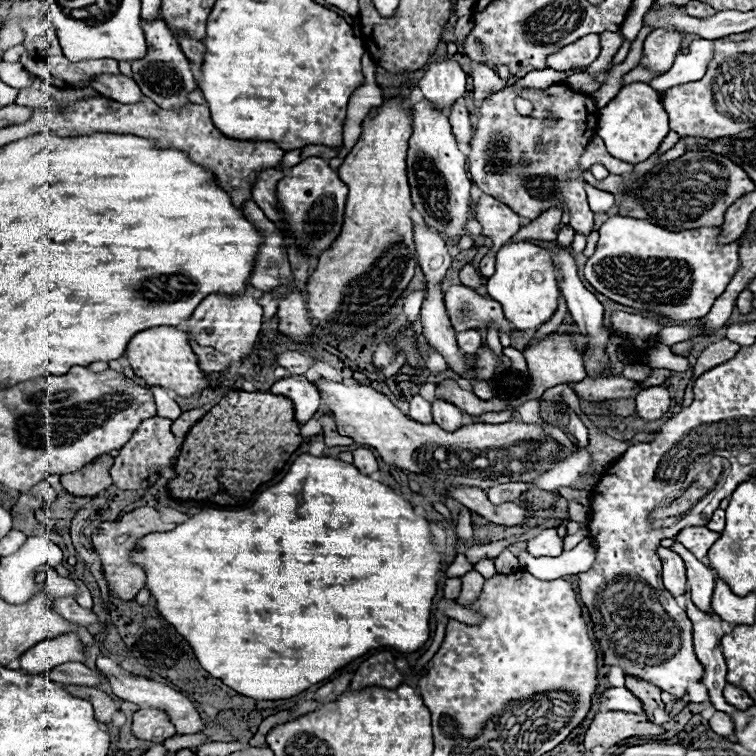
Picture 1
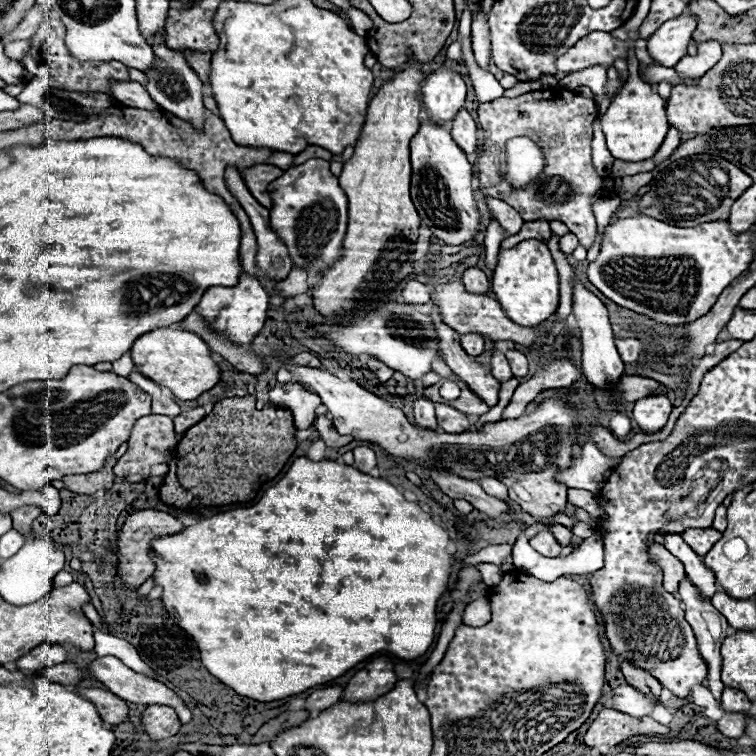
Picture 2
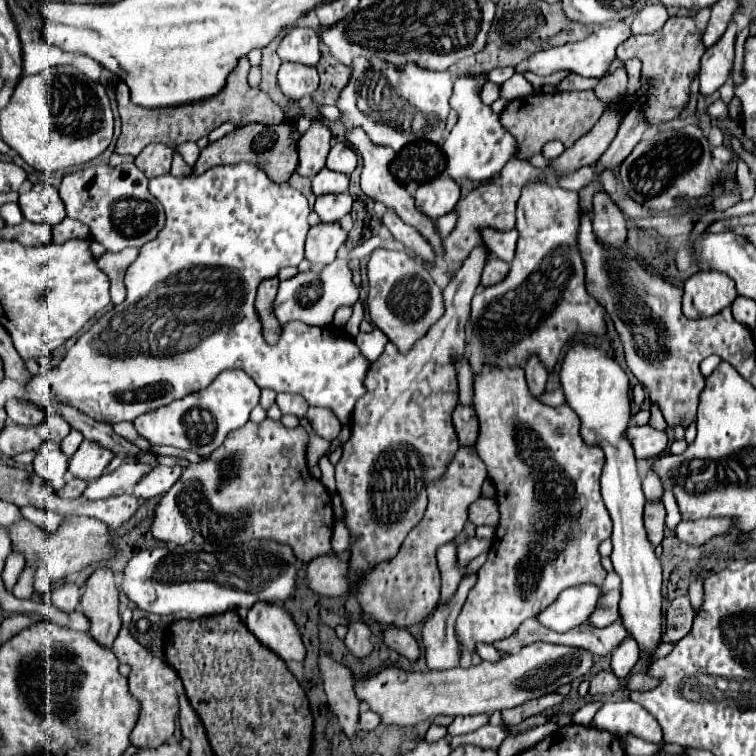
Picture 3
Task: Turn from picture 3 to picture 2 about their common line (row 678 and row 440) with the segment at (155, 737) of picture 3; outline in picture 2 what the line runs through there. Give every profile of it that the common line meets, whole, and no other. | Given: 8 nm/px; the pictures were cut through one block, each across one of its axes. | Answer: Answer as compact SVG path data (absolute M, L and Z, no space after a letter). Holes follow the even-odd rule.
M150 414L150 416L142 416L136 420L130 440L128 440L128 450L122 458L118 458L116 466L114 466L114 474L116 478L120 478L122 482L128 484L138 484L150 478L150 468L156 464L164 464L170 462L172 454L176 450L176 434L174 434L174 424L172 418L168 416L158 416L158 414Z

